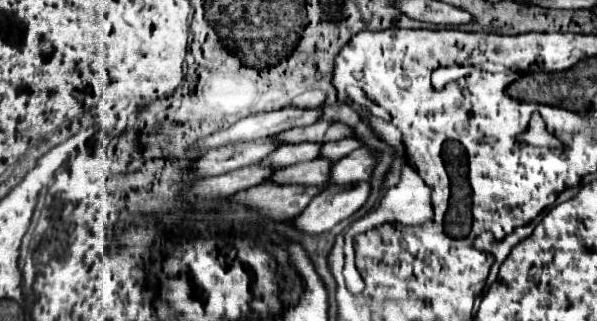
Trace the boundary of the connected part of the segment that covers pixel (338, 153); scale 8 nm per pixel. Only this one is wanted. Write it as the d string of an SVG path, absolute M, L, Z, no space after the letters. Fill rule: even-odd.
M347 137L347 139L341 139L341 141L331 141L331 143L325 143L323 149L321 149L321 155L331 159L331 161L339 161L343 159L345 155L349 155L351 151L363 147L363 143L359 139L353 139L353 137Z

